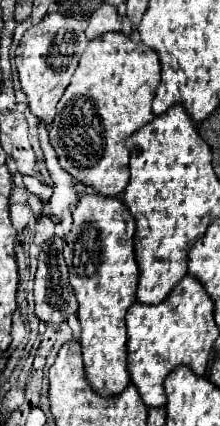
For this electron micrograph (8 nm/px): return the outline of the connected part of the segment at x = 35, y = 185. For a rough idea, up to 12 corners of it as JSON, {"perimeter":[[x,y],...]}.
{"perimeter":[[24,176],[24,184],[42,202],[50,200],[52,188],[34,176]]}

